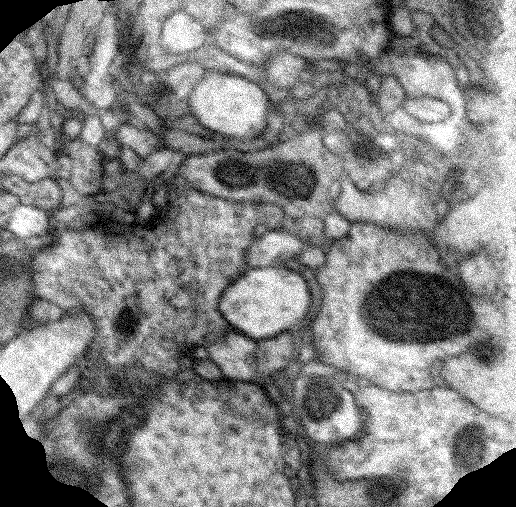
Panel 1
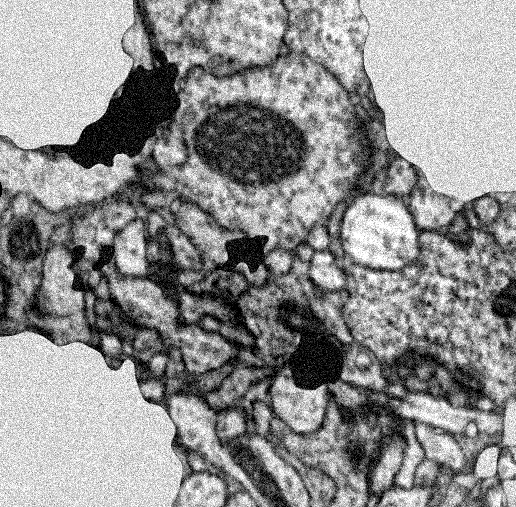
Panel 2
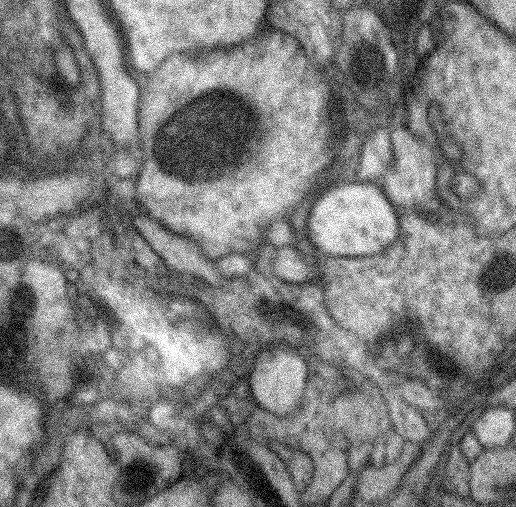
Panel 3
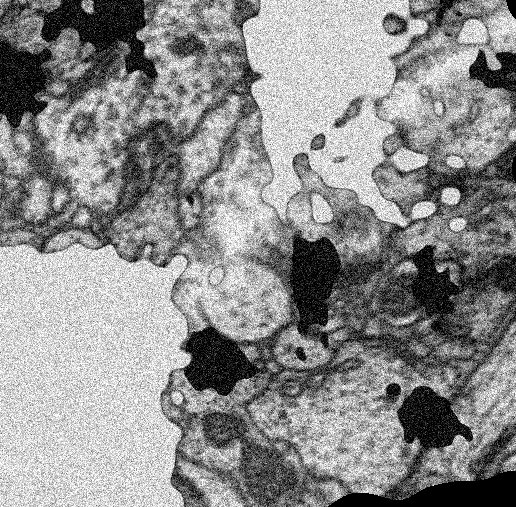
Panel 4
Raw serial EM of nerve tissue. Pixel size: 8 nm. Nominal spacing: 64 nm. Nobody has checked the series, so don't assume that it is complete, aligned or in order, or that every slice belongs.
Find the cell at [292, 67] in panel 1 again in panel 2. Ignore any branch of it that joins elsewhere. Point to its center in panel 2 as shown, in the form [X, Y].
[232, 424]

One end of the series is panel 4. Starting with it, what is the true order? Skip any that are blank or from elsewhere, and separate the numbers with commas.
4, 3, 2, 1

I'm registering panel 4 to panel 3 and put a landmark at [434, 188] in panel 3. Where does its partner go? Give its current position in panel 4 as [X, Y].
[286, 370]

